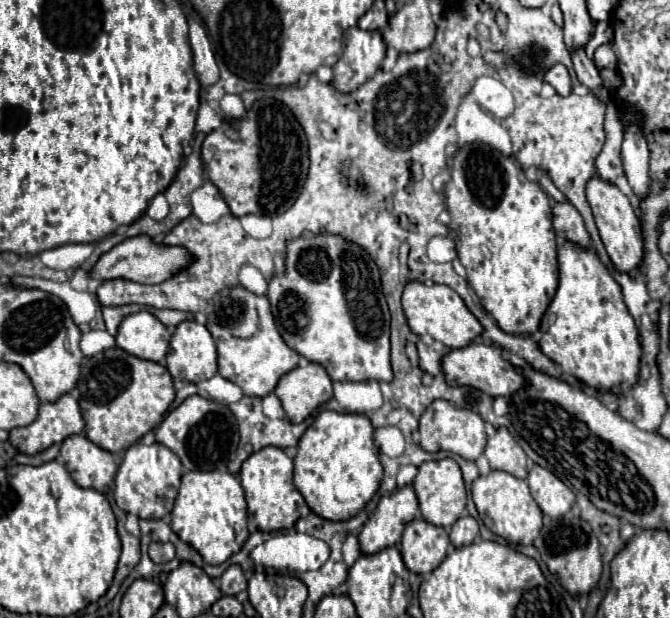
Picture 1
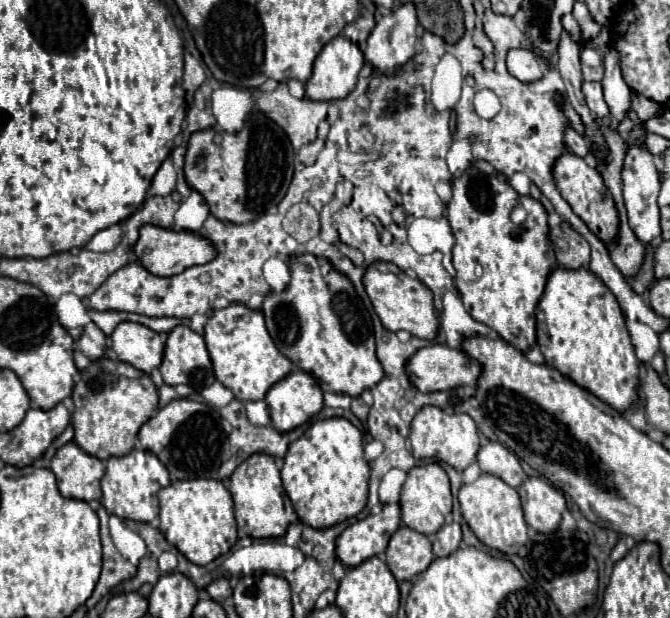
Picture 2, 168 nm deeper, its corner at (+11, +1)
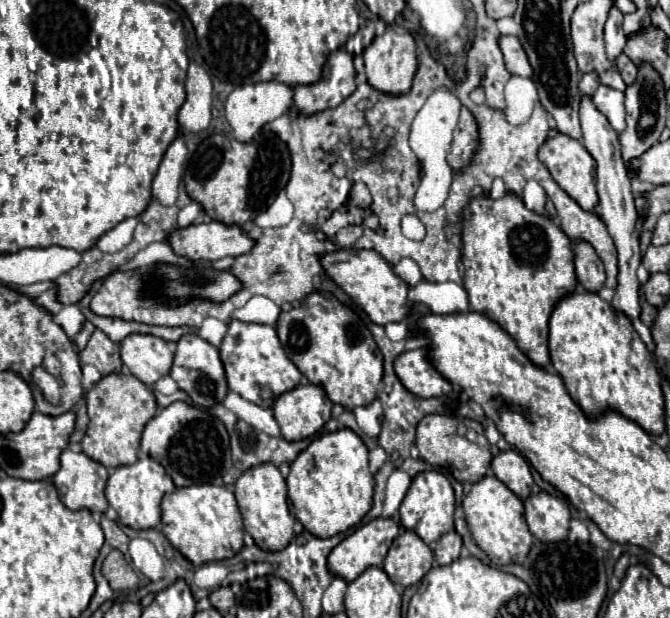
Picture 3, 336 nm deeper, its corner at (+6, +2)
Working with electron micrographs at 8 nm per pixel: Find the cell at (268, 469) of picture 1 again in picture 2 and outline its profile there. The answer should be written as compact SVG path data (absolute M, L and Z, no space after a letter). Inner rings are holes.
M254 454L244 460L230 478L230 494L234 500L234 514L238 528L250 538L282 538L290 526L290 518L284 510L284 488L280 470L272 456Z

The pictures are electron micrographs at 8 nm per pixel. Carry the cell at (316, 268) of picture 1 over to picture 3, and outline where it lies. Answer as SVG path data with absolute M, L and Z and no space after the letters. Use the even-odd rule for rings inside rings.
M309 293L301 305L281 311L275 329L289 359L309 379L309 383L321 385L333 403L339 403L349 411L359 405L371 405L383 379L383 357L377 355L377 343L373 341L373 335L359 313L337 299L325 297L323 293Z

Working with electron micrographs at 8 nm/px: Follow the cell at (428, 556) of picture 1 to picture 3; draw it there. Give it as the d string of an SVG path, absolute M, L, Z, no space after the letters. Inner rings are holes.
M403 531L393 541L383 561L383 569L389 579L401 587L417 585L421 577L431 569L431 565L433 551L415 531Z

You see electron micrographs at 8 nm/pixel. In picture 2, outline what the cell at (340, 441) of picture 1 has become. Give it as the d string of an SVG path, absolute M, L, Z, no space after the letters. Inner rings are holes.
M328 418L314 422L308 432L290 444L282 484L302 524L312 528L336 526L364 510L368 502L370 466L364 460L360 430L346 418Z

